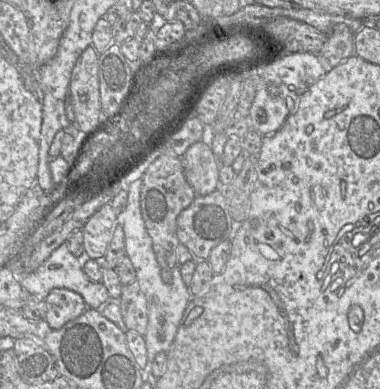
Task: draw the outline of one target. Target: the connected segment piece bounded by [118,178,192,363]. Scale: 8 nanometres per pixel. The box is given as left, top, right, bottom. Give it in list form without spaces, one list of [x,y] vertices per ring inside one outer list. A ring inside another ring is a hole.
[[[136,179],[127,186],[128,200],[125,210],[118,216],[125,235],[126,255],[132,262],[140,285],[148,303],[148,324],[144,334],[148,361],[151,363],[159,353],[167,353],[177,334],[180,322],[191,300],[191,293],[181,276],[180,266],[172,271],[172,282],[166,284],[162,281],[161,270],[150,237],[141,213],[140,191],[143,180]]]

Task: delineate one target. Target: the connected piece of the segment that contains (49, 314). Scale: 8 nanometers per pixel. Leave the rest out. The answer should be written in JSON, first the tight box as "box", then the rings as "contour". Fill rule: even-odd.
{"box":[45,288,87,329],"contour":[[[54,288],[45,298],[46,321],[53,329],[60,329],[79,317],[87,308],[80,294],[66,288]]]}

